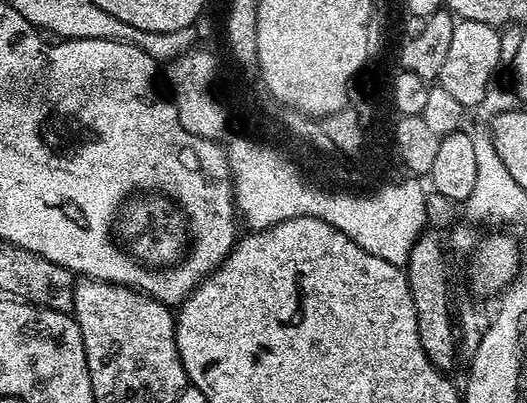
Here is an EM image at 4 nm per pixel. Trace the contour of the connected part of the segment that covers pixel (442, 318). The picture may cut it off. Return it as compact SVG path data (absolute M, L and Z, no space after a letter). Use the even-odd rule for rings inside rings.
M422 235L419 240L416 241L414 247L411 249L410 259L407 264L404 266L405 273L408 279L408 286L411 289L411 295L414 299L415 305L415 313L418 315L418 335L419 335L419 345L422 347L423 351L425 351L427 358L431 357L457 357L457 336L456 329L454 326L454 319L452 316L452 309L450 313L450 289L448 287L448 265L446 263L446 259L444 257L444 253L439 245L439 243L432 237L428 237L429 235Z

